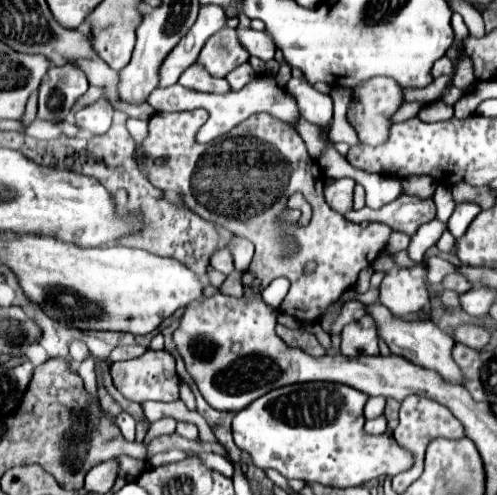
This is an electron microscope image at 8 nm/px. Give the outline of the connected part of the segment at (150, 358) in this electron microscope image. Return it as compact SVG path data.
M146 351L144 355L136 357L136 359L128 359L128 361L116 361L110 365L110 375L112 375L112 381L114 381L114 387L130 401L136 401L136 403L142 403L146 399L152 399L152 401L178 401L180 399L180 377L176 373L176 367L174 367L174 357L168 353L168 351Z

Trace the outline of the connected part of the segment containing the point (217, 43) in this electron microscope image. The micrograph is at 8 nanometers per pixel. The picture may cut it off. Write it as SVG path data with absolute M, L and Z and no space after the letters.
M224 27L202 47L198 65L202 65L212 77L226 77L234 67L248 61L248 57L248 51L236 39L236 31Z

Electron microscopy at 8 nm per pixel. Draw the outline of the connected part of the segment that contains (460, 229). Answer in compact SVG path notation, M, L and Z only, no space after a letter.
M462 203L462 205L456 207L454 215L452 215L450 221L448 221L448 231L452 233L452 237L454 237L456 241L464 235L464 231L468 229L468 225L472 223L472 219L474 219L478 213L480 213L480 207L474 205L474 203Z

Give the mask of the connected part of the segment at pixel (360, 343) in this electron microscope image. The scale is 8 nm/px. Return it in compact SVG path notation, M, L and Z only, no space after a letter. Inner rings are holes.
M370 315L352 321L342 329L340 353L346 357L358 355L378 355L378 329Z

